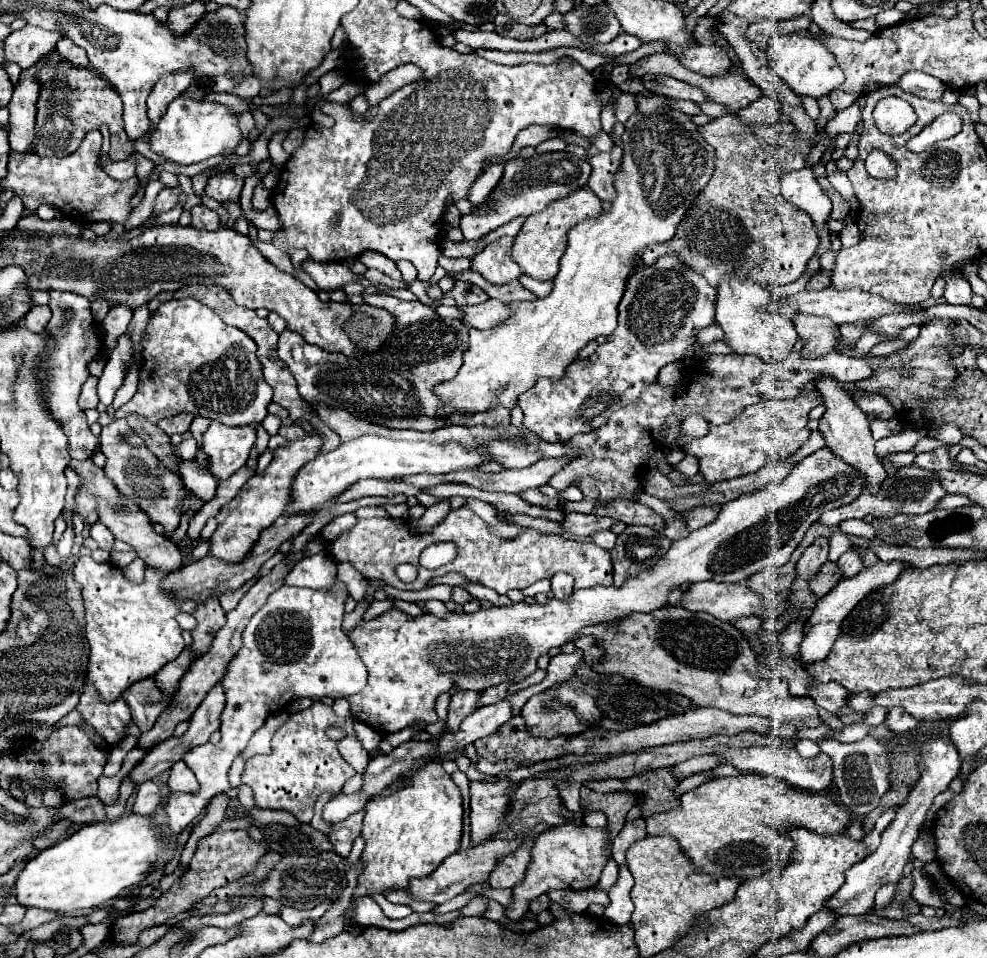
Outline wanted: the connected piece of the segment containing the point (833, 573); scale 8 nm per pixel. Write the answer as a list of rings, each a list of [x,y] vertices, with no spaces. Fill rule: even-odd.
[[[827,562],[823,564],[823,568],[819,568],[819,572],[809,580],[811,584],[811,592],[815,592],[815,596],[825,596],[837,582],[841,580],[841,572],[837,568],[835,562]]]

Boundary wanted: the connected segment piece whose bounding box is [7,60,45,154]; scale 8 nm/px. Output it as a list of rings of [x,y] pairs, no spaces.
[[[39,60],[35,66],[21,72],[19,84],[15,86],[13,98],[9,102],[9,112],[13,120],[9,118],[9,144],[13,152],[29,154],[33,152],[33,138],[35,138],[35,102],[39,96],[39,84],[35,82],[35,72],[45,64],[45,60]]]

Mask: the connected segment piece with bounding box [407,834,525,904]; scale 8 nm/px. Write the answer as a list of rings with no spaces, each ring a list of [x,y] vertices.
[[[521,834],[519,838],[515,840],[501,840],[501,838],[491,838],[479,846],[473,846],[473,848],[467,848],[463,852],[457,852],[457,854],[451,854],[447,856],[447,860],[443,860],[439,864],[439,868],[431,874],[431,876],[425,876],[425,878],[411,878],[411,884],[407,888],[407,892],[411,894],[411,898],[415,900],[421,900],[421,902],[433,902],[433,904],[443,904],[447,900],[451,900],[453,896],[461,894],[465,888],[469,888],[471,884],[477,884],[477,882],[485,882],[489,878],[489,872],[493,870],[497,858],[501,858],[503,854],[507,852],[513,852],[521,840],[523,840],[525,834]]]

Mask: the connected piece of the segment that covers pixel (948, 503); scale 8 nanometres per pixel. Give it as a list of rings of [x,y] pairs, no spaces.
[[[947,494],[943,496],[943,500],[939,500],[937,508],[959,508],[959,506],[967,506],[969,500],[965,496],[957,496],[957,494]]]

